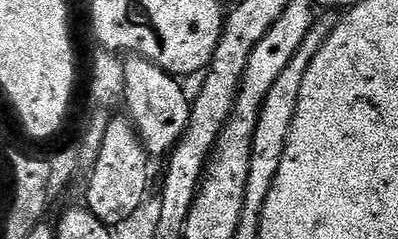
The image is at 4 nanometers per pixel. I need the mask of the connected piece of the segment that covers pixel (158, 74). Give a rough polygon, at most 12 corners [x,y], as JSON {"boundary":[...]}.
{"boundary":[[145,57],[123,62],[122,97],[144,150],[171,153],[190,123],[183,85]]}

